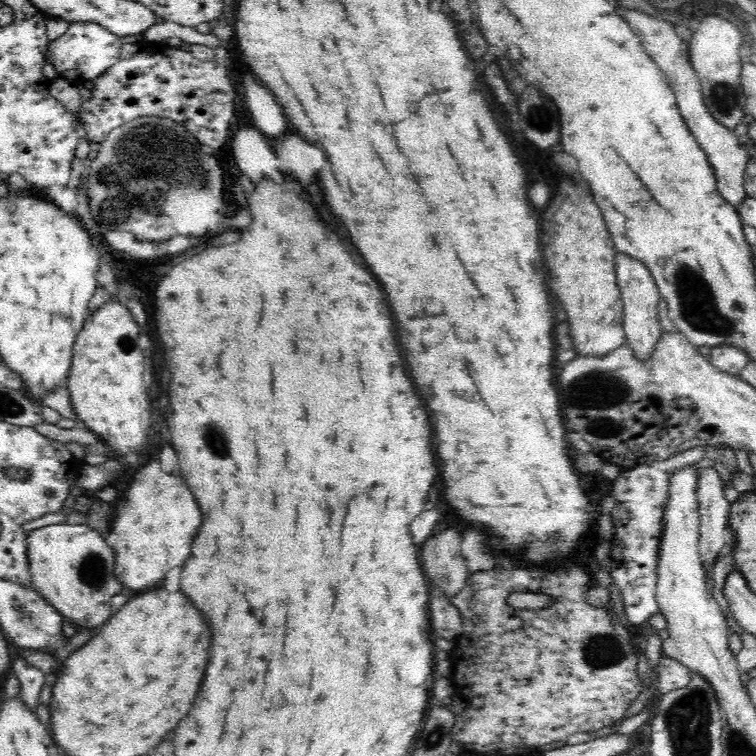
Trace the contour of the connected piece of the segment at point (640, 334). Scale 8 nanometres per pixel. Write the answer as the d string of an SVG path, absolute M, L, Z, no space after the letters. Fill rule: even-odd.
M620 252L615 255L614 264L617 286L623 303L623 328L625 336L634 356L638 360L648 360L648 358L652 358L652 353L654 353L664 332L658 321L659 312L657 307L661 295L653 275L642 264L642 261Z

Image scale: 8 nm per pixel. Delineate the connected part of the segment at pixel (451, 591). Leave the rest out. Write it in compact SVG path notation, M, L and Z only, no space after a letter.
M450 526L438 536L432 536L424 542L422 548L422 566L432 584L451 599L458 594L468 580L466 558L460 549L462 536L458 528Z

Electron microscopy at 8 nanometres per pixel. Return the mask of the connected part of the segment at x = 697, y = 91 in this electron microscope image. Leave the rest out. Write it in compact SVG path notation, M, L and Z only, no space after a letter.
M630 9L624 10L623 19L631 26L634 34L640 39L643 49L649 54L649 57L659 67L659 70L666 75L667 81L674 91L676 104L687 127L700 145L700 148L706 153L714 169L718 194L734 208L738 209L738 206L747 197L747 192L744 188L745 172L751 156L746 150L746 145L742 144L738 139L739 136L720 123L708 111L700 79L692 67L687 42L682 37L676 35L674 25L662 21L661 17L655 18L654 16L646 15L644 12Z

